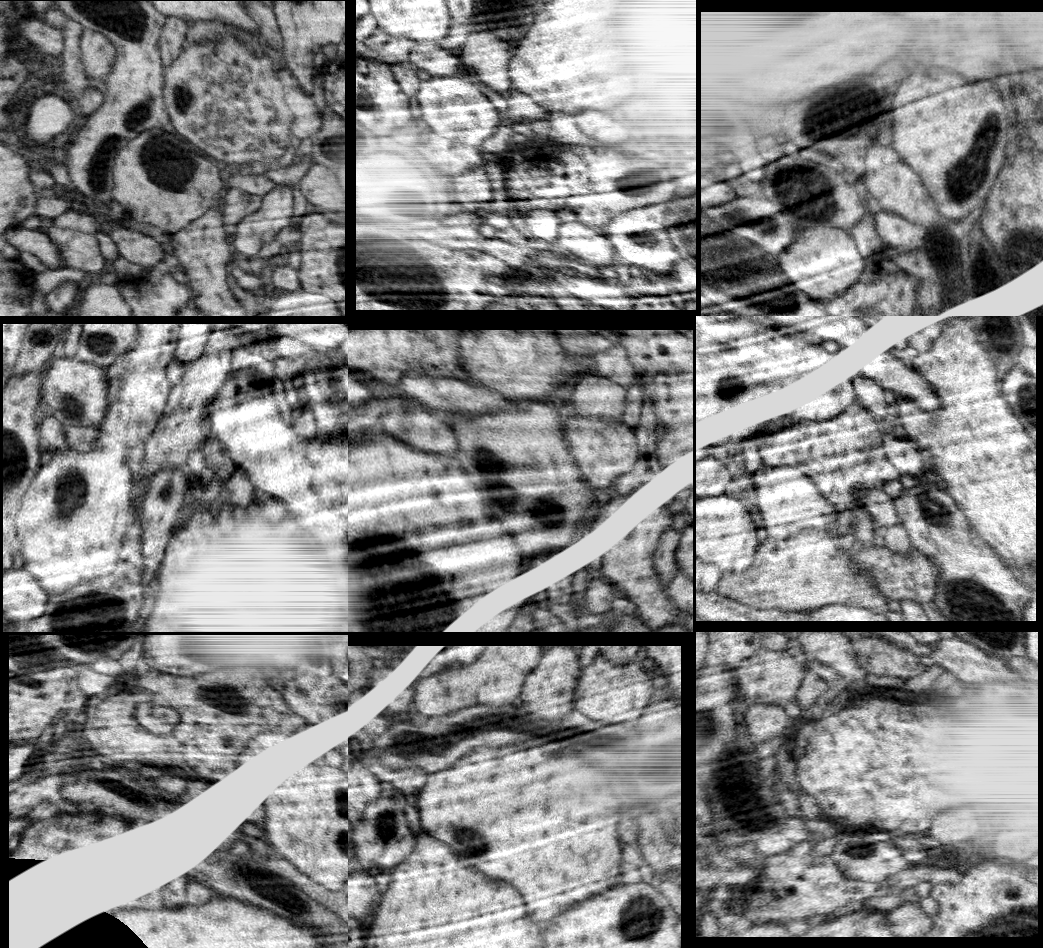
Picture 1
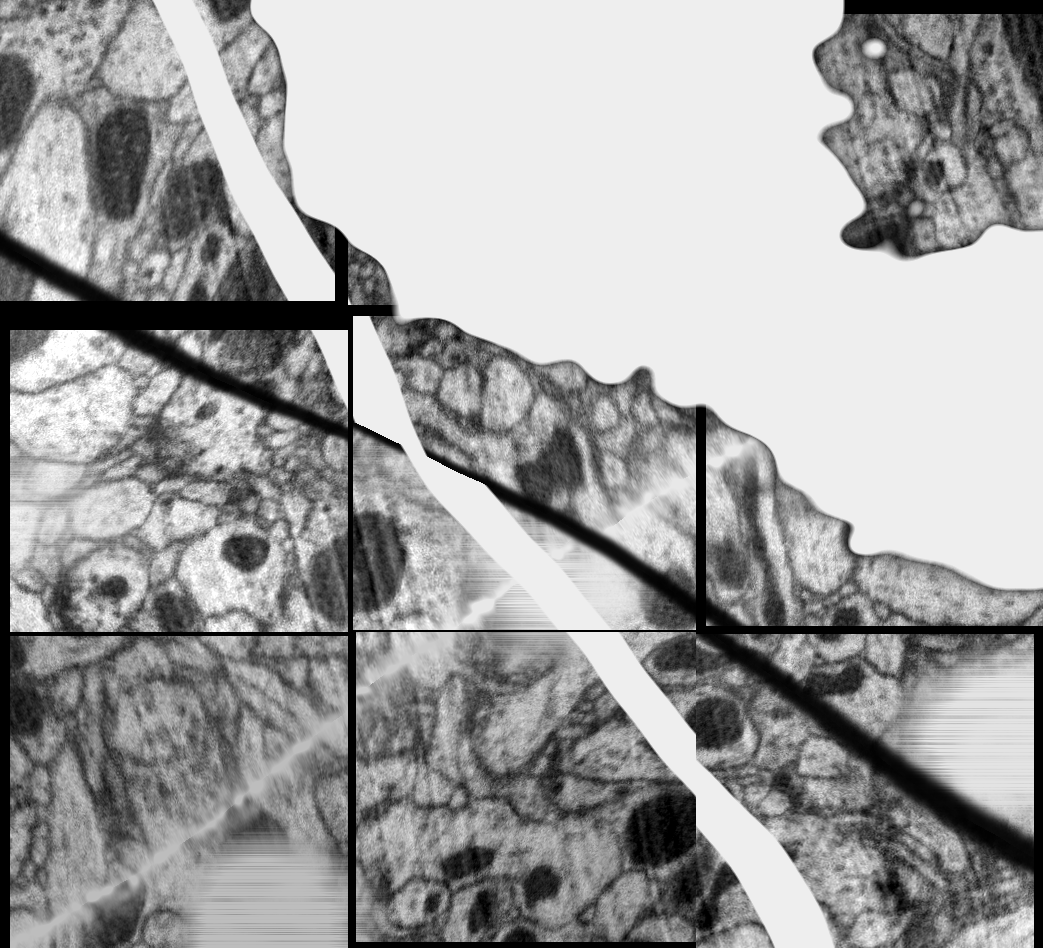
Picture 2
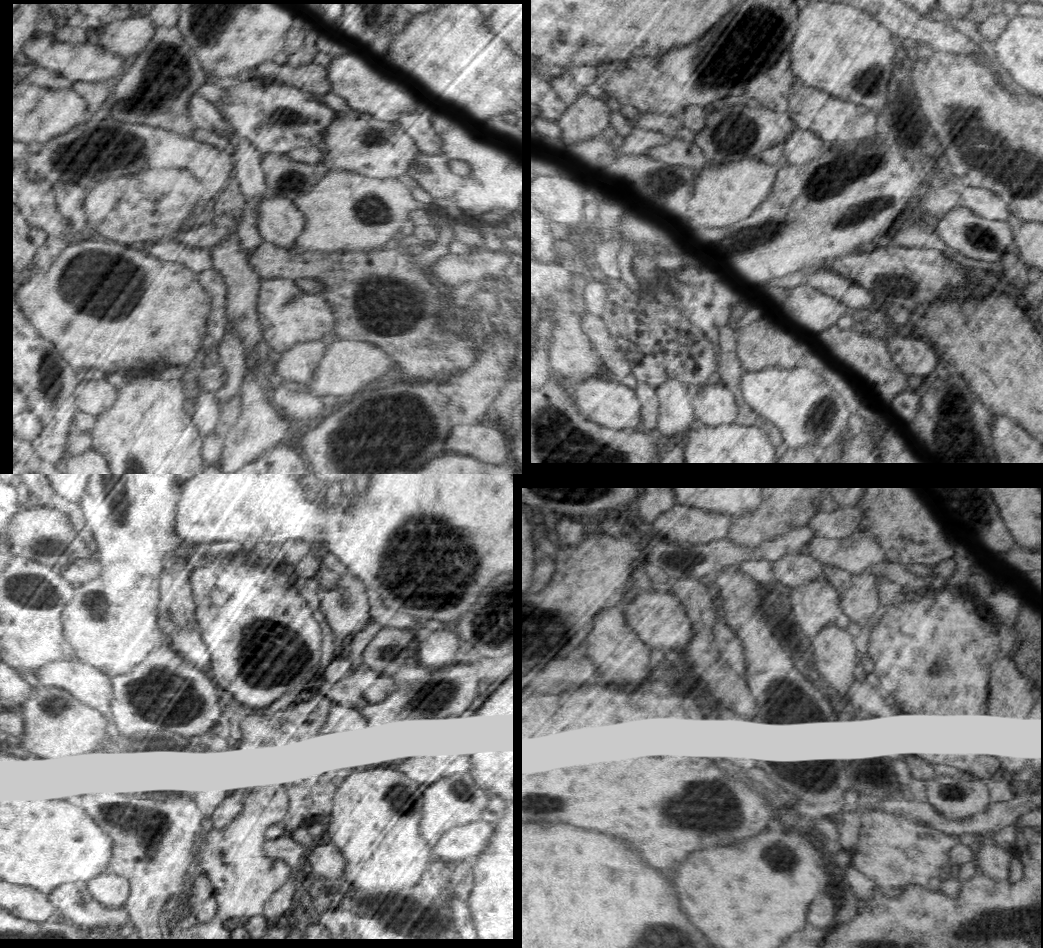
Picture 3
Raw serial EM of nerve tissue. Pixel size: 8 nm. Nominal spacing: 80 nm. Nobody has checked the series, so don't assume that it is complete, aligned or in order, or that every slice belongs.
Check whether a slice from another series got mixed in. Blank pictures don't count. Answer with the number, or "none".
none

